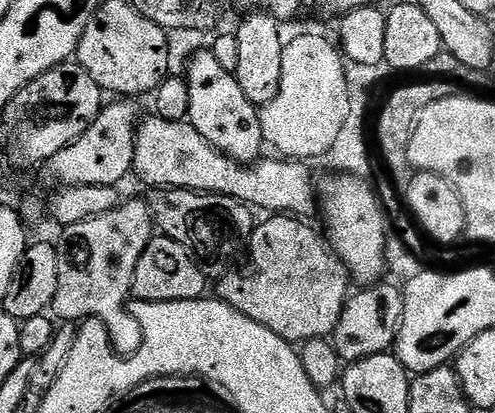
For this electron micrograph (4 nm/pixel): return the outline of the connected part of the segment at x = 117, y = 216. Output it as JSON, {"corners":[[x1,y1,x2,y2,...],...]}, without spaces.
{"corners":[[142,199,123,200,112,211,104,211,104,215,96,215,75,225,67,225,61,232,62,242,57,242,56,245,60,259,60,287,56,291,56,299,52,306,53,316,62,323,81,323,91,319,103,321,115,350,122,355,133,355,142,346,142,328,127,309,132,297,130,288,136,275,136,263,140,263,144,247,148,247,150,240,156,236,150,206]]}

